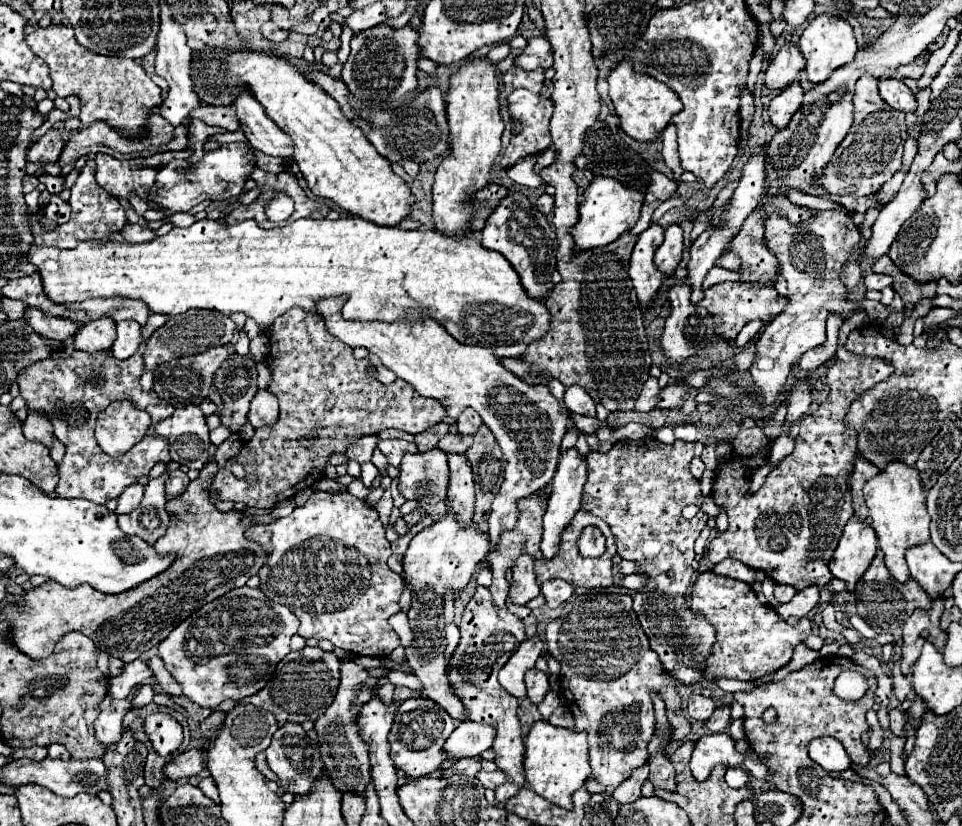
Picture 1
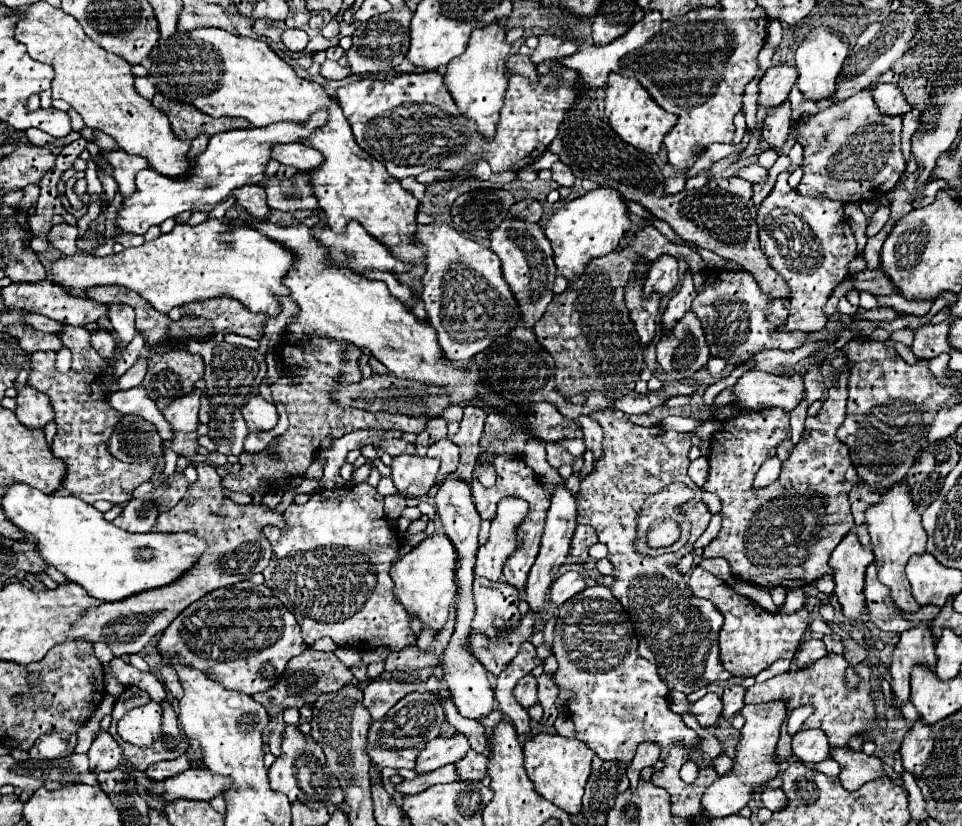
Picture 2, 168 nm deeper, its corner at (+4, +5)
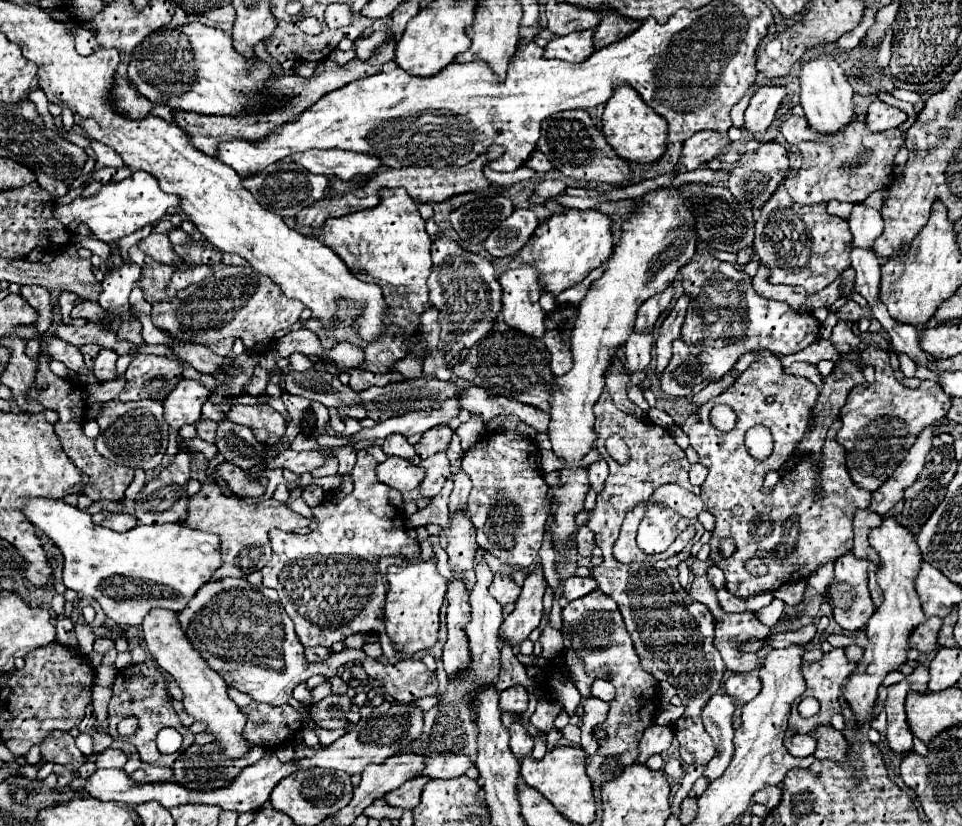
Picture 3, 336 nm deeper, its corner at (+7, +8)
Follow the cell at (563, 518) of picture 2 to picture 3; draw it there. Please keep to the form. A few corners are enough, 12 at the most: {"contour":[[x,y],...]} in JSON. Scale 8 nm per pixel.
{"contour":[[528,575],[500,639],[516,647],[540,625],[546,579]]}

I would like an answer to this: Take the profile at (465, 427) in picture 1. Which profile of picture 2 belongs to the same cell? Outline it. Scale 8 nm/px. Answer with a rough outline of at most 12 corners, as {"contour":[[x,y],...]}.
{"contour":[[465,406],[451,440],[461,448],[455,474],[471,480],[487,412]]}

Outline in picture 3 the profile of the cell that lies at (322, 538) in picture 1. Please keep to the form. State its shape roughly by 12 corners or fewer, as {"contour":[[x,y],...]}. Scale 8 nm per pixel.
{"contour":[[368,453],[354,491],[270,531],[262,585],[304,647],[380,633],[378,559],[420,553]]}

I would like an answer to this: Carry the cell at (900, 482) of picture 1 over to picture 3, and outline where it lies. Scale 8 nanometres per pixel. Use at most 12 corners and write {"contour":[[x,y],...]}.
{"contour":[[894,517],[870,531],[882,559],[884,603],[844,699],[858,727],[874,719],[878,689],[908,661],[926,621],[914,579],[916,539]]}

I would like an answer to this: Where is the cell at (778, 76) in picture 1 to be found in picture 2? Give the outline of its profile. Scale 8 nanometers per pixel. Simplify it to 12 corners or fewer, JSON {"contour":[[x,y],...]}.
{"contour":[[771,66],[759,84],[759,104],[773,108],[797,82],[795,66]]}

